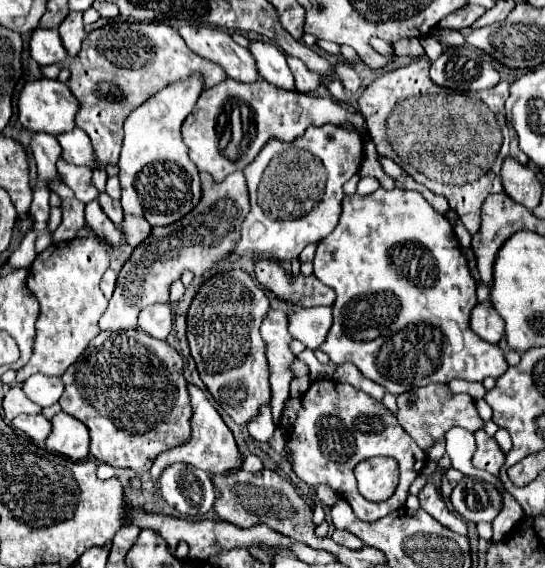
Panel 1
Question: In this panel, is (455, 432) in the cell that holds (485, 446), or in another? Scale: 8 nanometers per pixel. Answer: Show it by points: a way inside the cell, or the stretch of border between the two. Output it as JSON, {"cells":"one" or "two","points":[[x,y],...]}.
{"cells":"two","points":[[474,434],[476,450],[471,460],[472,465],[476,469],[488,471],[488,473],[491,473],[492,475],[499,477]]}

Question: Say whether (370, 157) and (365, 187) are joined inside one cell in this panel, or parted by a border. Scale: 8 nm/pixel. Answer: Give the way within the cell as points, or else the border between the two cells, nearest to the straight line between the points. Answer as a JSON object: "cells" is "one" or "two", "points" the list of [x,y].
{"cells":"two","points":[[361,177],[370,176],[371,178],[376,178],[380,182],[381,186]]}

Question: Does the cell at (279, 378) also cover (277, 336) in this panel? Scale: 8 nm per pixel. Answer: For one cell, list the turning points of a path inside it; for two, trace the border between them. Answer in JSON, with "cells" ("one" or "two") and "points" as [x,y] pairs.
{"cells":"one","points":[[278,357]]}

